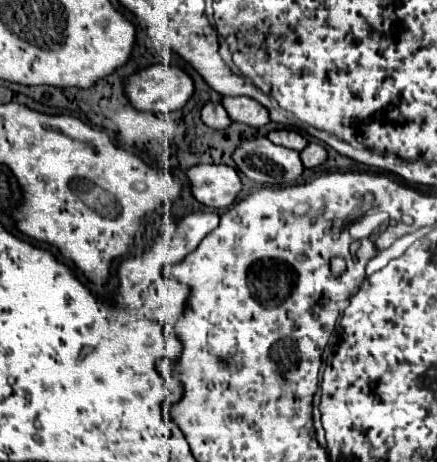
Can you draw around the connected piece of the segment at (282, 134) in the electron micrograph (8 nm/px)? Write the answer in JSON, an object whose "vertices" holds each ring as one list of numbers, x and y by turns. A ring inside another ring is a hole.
{"vertices":[[273,130,267,134,267,138,277,146,285,146,297,152,301,152,309,144,297,130]]}

